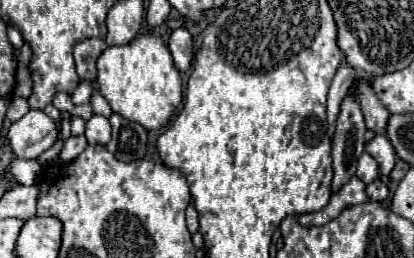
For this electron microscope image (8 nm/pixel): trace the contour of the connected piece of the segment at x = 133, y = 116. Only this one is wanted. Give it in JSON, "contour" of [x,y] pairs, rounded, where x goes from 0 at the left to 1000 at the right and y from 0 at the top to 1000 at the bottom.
{"contour":[[[348,132],[338,147],[324,147],[314,171],[300,178],[266,178],[256,186],[237,225],[237,357],[261,388],[266,419],[290,442],[304,465],[343,481],[353,504],[386,504],[406,481],[411,450],[440,395],[440,310],[430,271],[420,264],[411,194],[377,132]]]}

